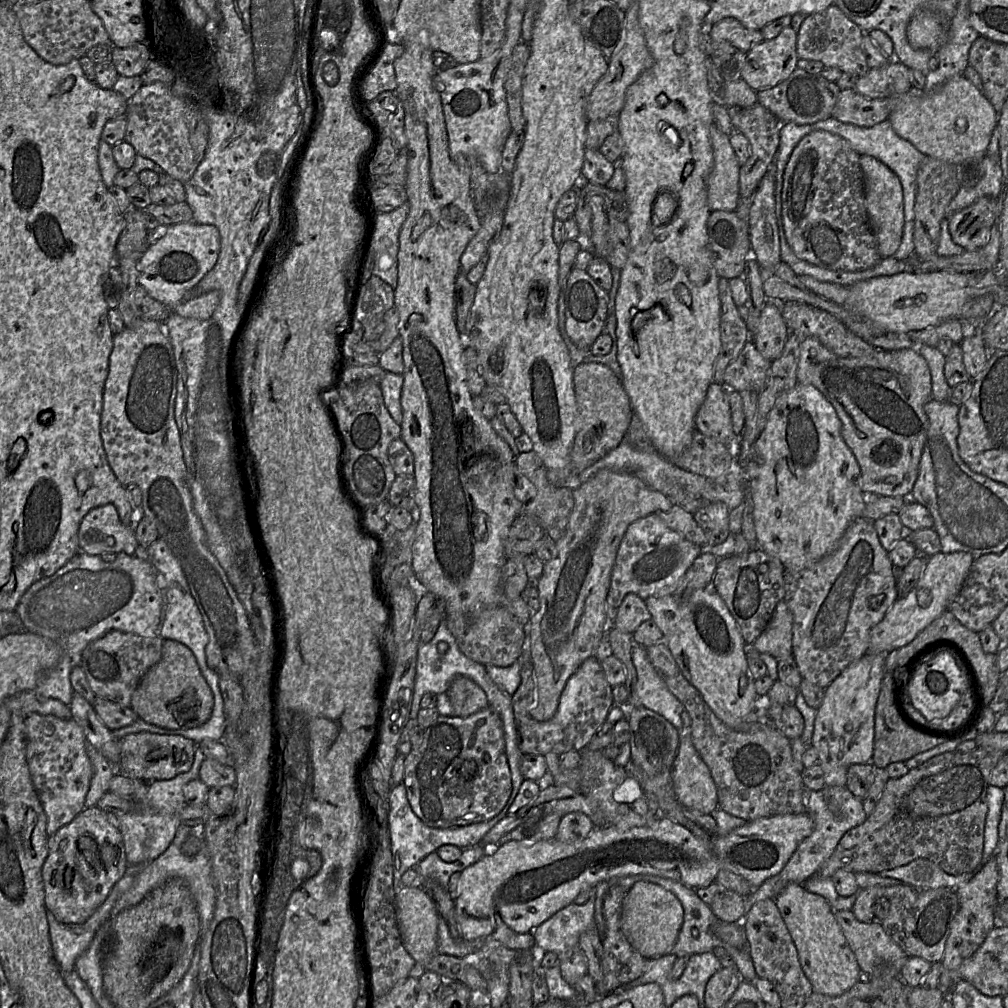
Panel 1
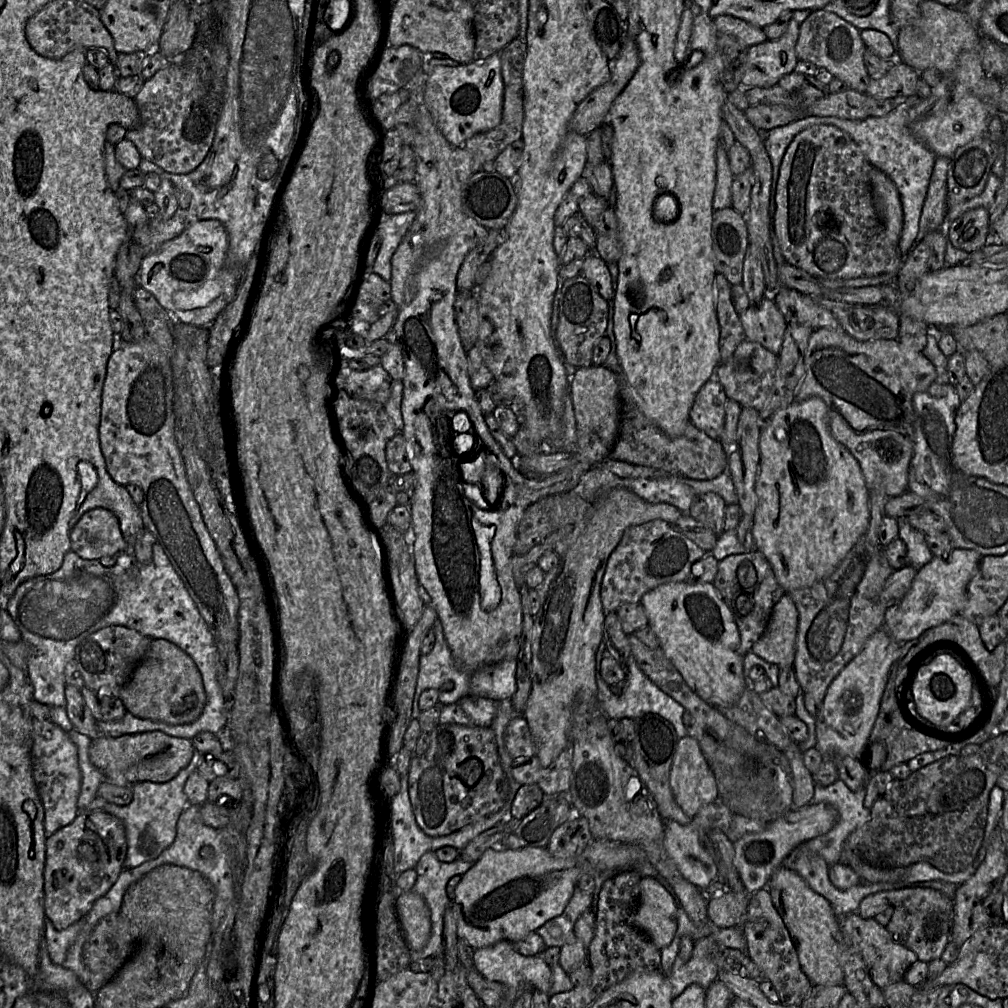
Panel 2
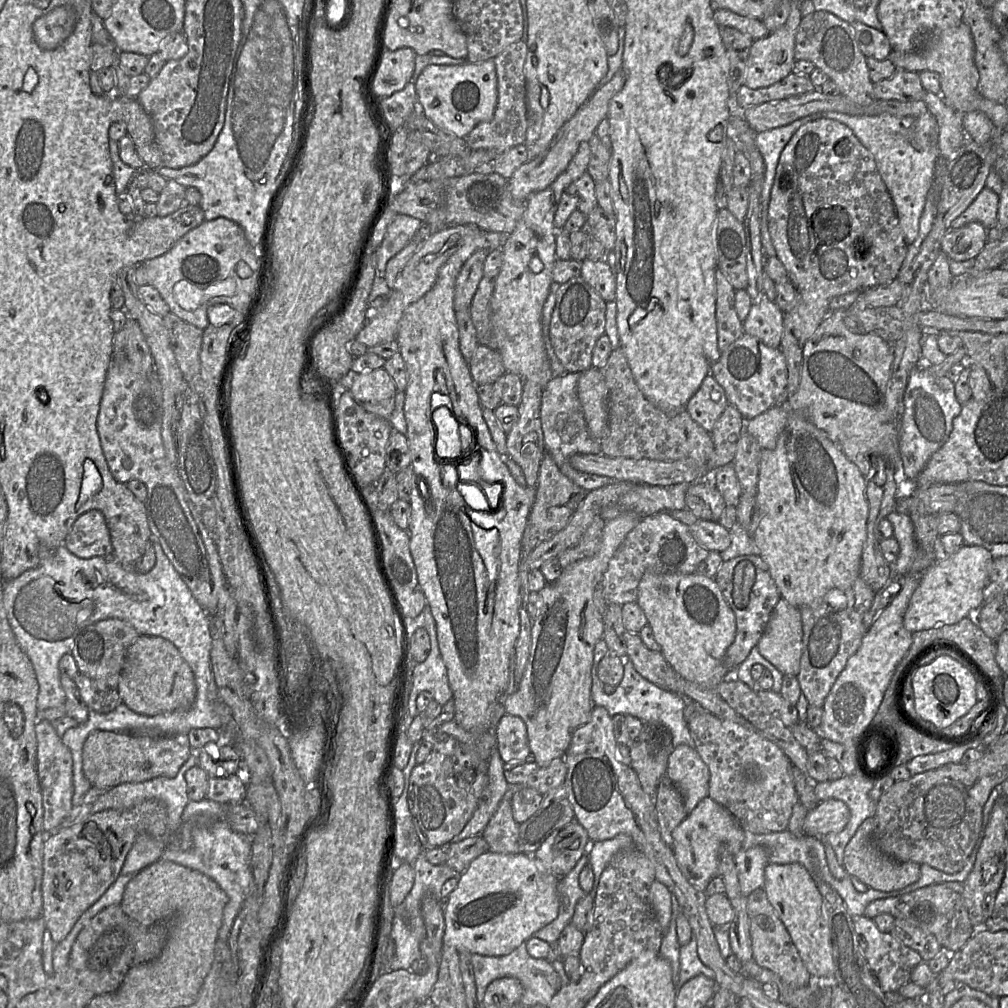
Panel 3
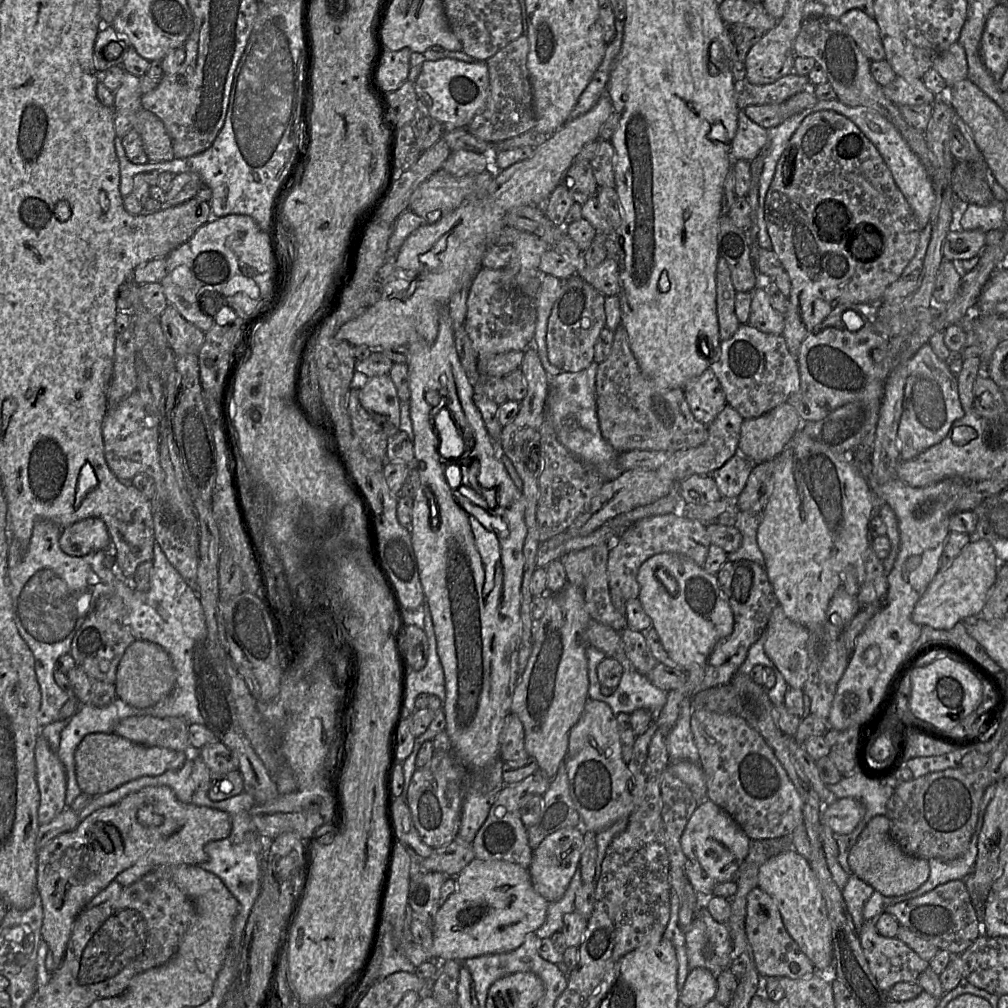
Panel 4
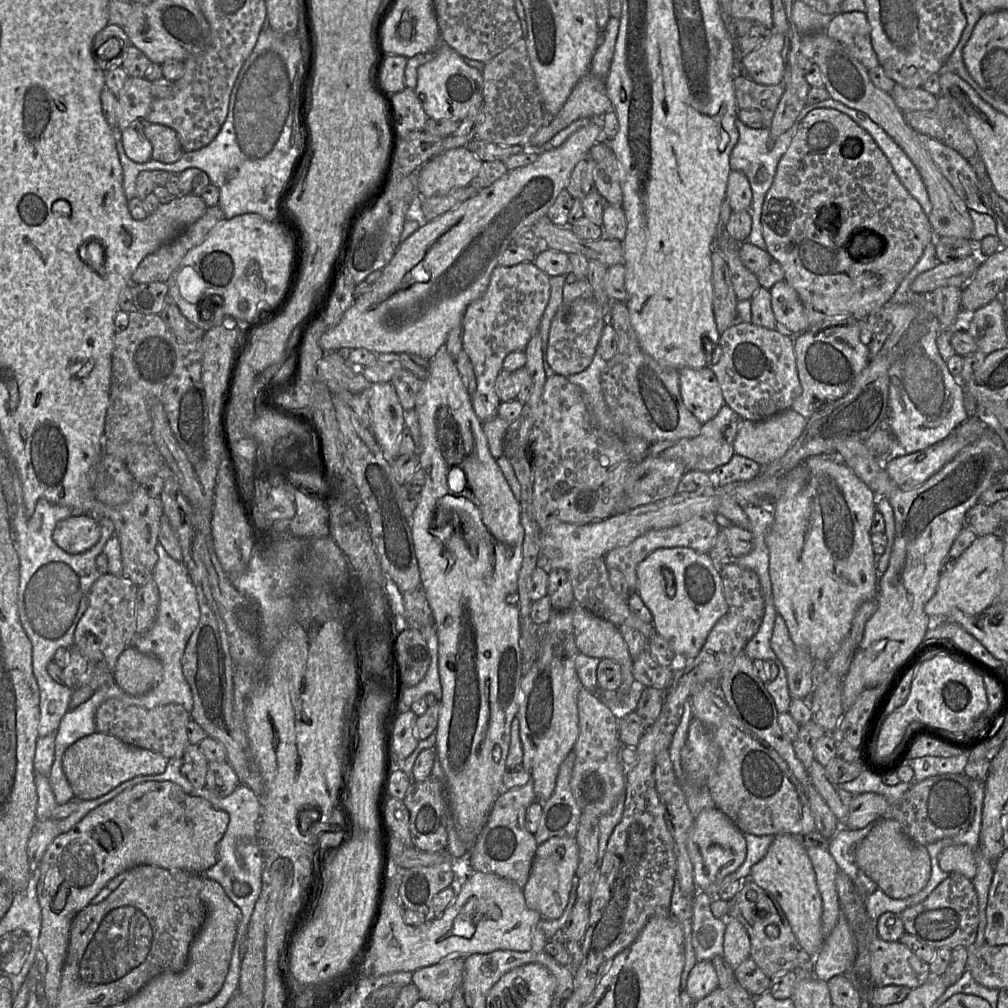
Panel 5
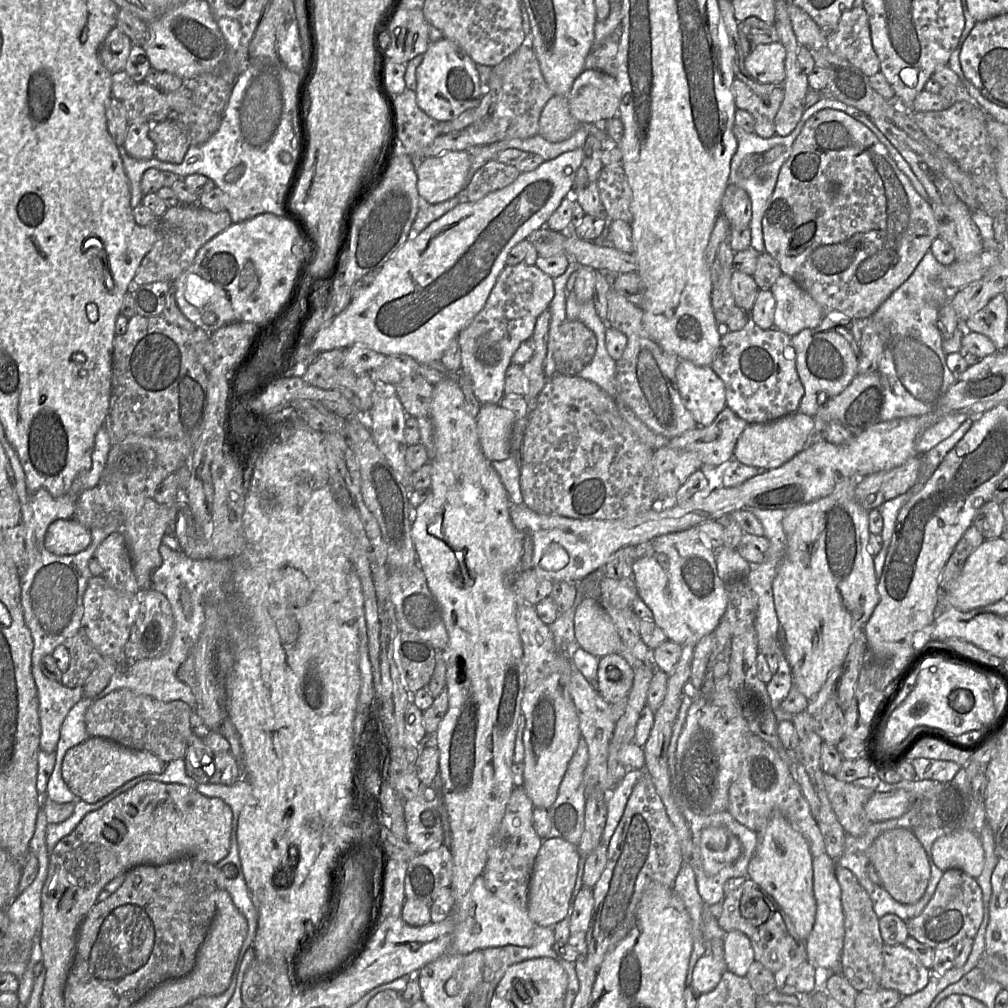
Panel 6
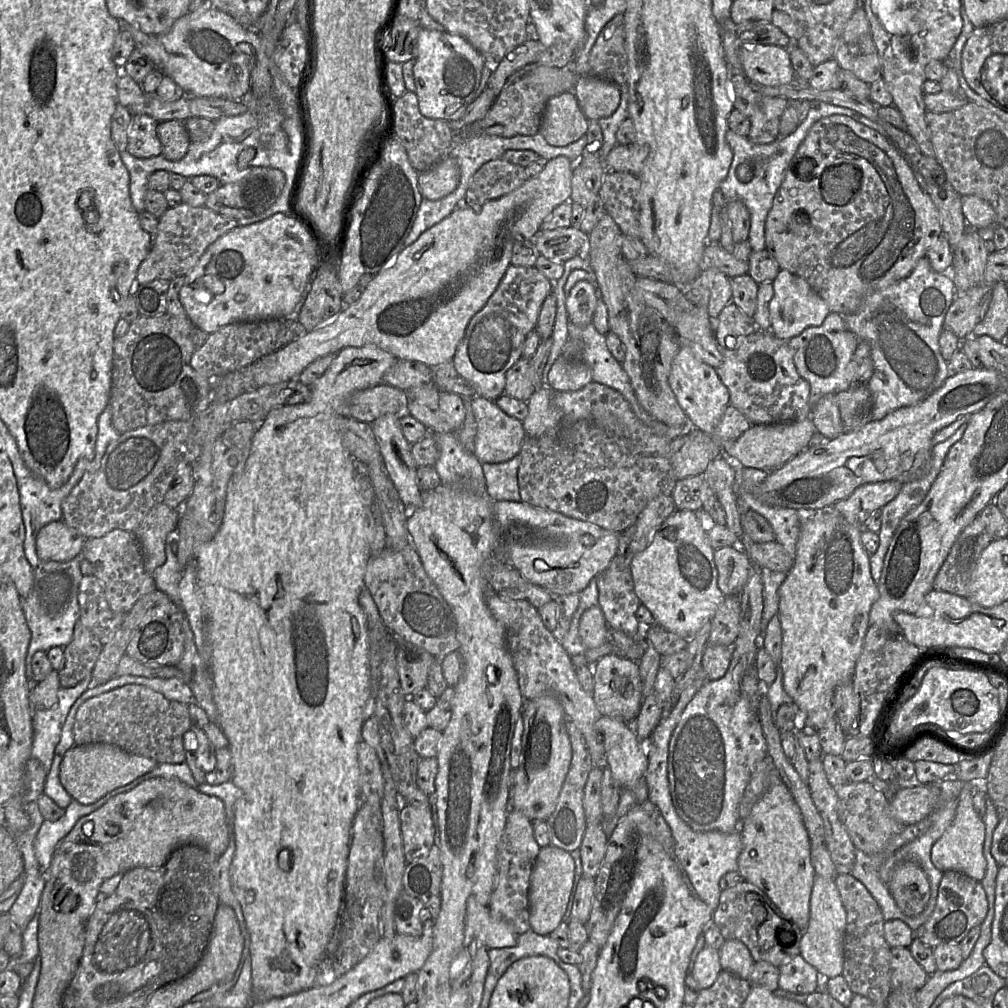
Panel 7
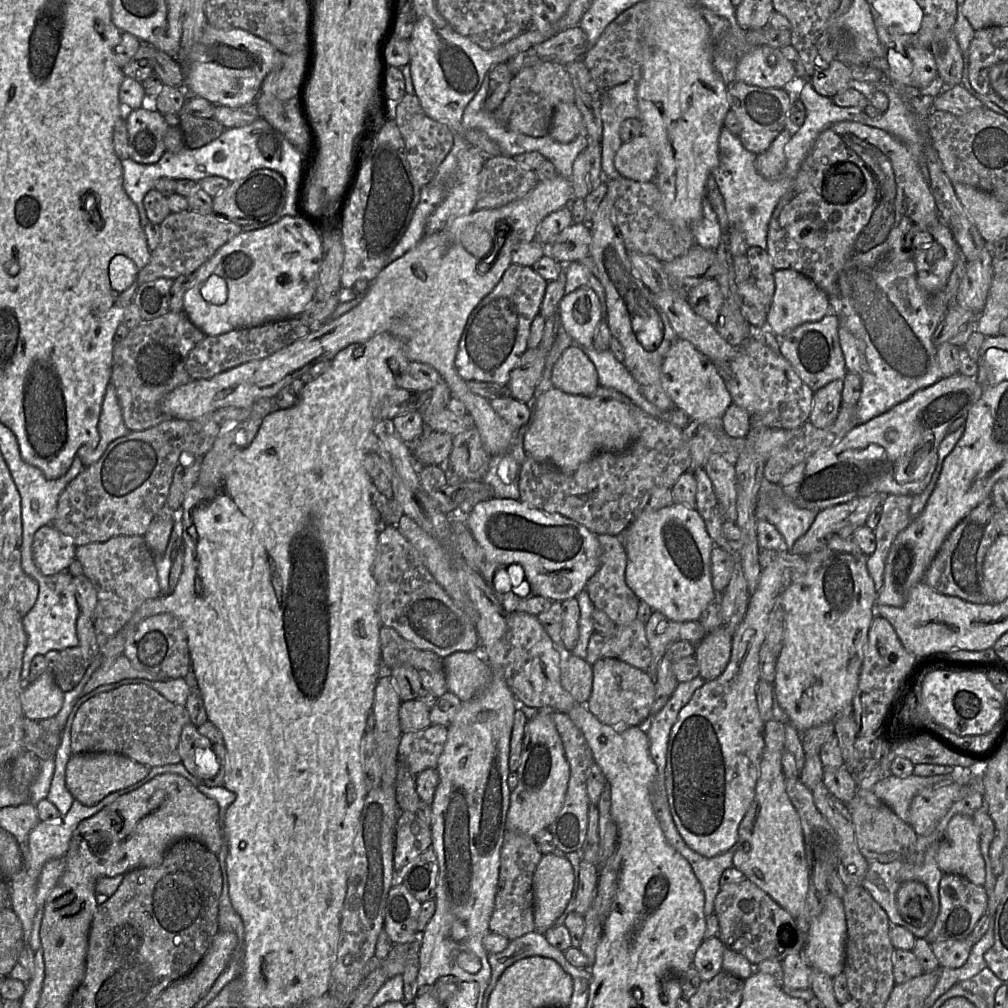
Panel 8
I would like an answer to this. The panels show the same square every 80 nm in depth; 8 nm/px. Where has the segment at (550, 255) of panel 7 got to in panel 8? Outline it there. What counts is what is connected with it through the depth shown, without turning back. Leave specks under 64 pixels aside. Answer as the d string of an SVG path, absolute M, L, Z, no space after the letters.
M572 223L562 230L552 243L545 246L545 253L567 267L568 263L589 254L591 240L589 224Z

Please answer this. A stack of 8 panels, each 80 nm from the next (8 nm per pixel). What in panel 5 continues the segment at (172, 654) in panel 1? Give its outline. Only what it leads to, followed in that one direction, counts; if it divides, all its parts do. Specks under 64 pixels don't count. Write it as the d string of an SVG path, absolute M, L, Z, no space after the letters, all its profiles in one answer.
M133 645L121 653L113 671L116 684L132 696L150 692L158 685L162 675L160 660L139 652Z

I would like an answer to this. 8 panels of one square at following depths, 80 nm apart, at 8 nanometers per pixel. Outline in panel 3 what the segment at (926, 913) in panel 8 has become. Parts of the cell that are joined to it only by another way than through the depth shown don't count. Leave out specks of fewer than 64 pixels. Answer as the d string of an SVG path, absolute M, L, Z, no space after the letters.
M865 819L844 850L843 866L849 876L855 876L869 888L882 892L900 890L920 878L920 865L915 862L899 862L881 852L873 841L875 819Z

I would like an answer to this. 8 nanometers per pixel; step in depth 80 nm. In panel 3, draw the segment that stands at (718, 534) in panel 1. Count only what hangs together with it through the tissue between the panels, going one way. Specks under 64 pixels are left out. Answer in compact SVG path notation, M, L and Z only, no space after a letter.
M694 481L685 495L686 508L698 519L718 522L725 500L712 481Z

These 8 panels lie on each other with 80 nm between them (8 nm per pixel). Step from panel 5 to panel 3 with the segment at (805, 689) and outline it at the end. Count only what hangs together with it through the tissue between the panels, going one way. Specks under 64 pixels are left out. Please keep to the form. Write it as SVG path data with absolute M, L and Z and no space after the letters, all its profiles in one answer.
M780 598L757 647L783 675L797 676L803 648L800 609Z

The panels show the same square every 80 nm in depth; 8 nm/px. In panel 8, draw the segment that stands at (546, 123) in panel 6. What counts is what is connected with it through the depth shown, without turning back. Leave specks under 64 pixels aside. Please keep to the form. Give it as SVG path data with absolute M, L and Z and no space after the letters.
M560 102L555 107L548 135L560 143L569 143L579 135L587 135L581 113L574 102Z

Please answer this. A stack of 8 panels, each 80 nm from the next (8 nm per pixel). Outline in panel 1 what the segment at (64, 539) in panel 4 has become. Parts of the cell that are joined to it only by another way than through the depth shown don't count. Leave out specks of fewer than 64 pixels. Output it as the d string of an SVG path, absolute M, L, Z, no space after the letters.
M113 504L91 509L78 529L79 552L100 556L103 553L135 554L138 542L134 525L121 522Z

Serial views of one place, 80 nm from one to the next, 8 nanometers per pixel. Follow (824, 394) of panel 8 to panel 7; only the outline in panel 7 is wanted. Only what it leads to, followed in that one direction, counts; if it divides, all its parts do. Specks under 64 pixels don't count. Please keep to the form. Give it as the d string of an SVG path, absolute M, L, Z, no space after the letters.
M835 394L824 395L812 408L810 414L816 430L830 440L845 432L835 396Z

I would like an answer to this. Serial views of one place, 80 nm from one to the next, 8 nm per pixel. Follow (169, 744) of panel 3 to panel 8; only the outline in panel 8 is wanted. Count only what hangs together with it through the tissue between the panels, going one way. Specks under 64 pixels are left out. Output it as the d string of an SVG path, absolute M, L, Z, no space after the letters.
M118 753L72 754L66 765L65 783L71 795L85 806L94 806L108 794L127 788L143 778L151 768Z

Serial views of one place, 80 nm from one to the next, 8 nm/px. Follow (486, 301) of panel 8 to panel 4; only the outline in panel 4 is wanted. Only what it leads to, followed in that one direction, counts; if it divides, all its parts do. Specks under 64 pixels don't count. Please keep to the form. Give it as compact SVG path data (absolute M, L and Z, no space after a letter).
M481 267L472 281L467 299L465 331L476 352L477 377L473 385L473 401L479 409L485 427L494 442L501 443L502 426L498 420L499 405L487 396L484 381L485 367L493 356L508 351L525 351L534 344L537 322L535 297L523 293L518 287L513 272L507 267L489 269Z

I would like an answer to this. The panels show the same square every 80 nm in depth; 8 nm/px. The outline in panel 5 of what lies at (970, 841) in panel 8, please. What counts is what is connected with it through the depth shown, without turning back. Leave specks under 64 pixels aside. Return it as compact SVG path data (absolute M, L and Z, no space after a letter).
M952 843L939 854L940 868L947 873L957 872L972 880L977 873L976 850L960 844Z

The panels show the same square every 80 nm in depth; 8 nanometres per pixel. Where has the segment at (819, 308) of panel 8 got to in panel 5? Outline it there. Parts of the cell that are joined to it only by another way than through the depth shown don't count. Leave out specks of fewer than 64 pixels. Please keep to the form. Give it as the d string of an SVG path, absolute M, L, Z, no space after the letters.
M782 280L769 291L777 329L786 330L792 337L807 331L810 324L795 289L786 280Z

